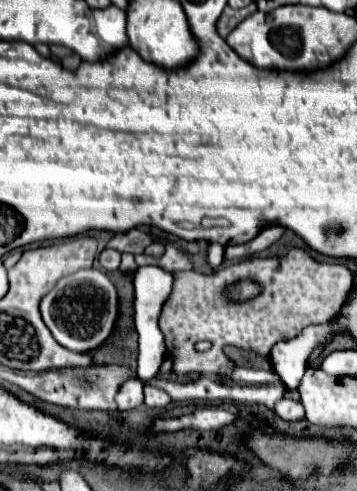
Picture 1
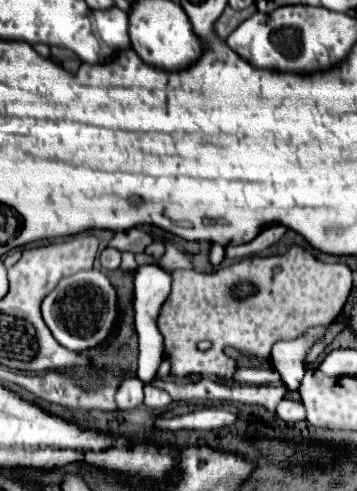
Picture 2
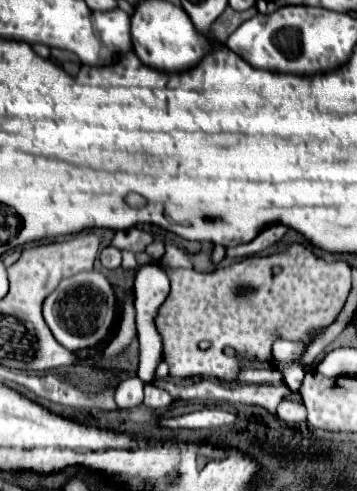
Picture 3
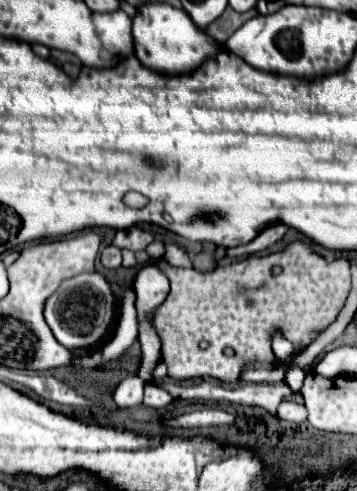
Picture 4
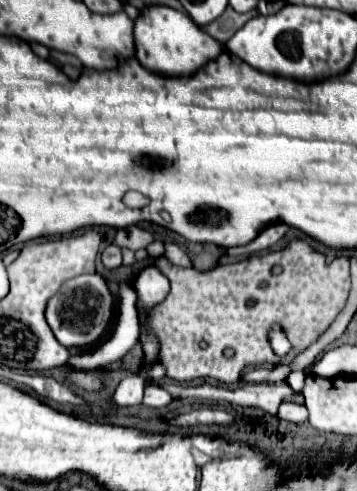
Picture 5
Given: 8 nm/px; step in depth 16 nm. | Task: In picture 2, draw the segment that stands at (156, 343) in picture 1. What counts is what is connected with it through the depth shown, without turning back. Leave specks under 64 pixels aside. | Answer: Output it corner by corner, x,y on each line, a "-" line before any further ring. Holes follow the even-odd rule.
144,265
138,267
134,276
134,312
136,312
136,332
138,332
138,342
140,342
140,356
138,356
138,378
142,382
150,382
156,372
158,366
164,360
164,338
162,334
158,334
158,310
164,304
164,300
170,294
170,286
172,286
172,278
170,274
158,265

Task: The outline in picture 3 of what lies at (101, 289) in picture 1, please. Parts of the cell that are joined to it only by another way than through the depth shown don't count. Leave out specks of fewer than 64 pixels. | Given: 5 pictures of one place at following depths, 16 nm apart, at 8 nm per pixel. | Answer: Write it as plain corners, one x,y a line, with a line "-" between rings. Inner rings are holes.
94,270
94,272
78,272
78,276
70,276
68,280
62,280
52,292
44,304
42,304
42,314
52,330
54,338
68,350
86,350
94,348
100,344
116,318
116,294
108,278

